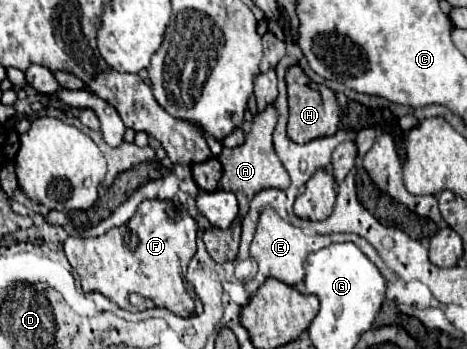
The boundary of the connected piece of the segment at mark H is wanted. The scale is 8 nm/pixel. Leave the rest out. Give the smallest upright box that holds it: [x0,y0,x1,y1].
[285,66,339,144]

